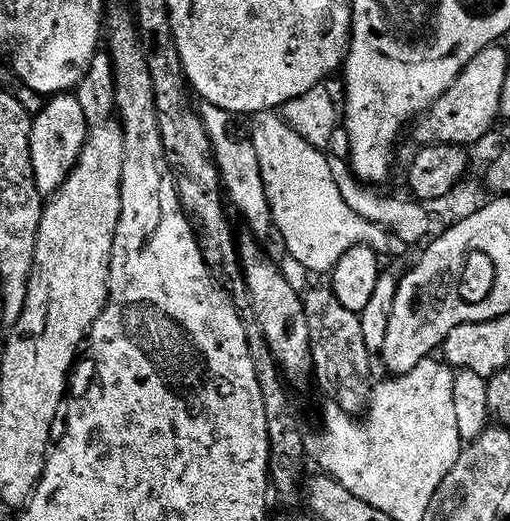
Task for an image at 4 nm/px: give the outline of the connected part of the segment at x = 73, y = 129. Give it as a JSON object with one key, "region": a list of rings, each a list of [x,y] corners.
{"region":[[[72,92],[50,96],[42,104],[40,112],[34,114],[29,146],[36,189],[43,197],[53,196],[69,178],[77,165],[82,147],[85,146],[90,128],[83,107],[80,106],[76,94]]]}

